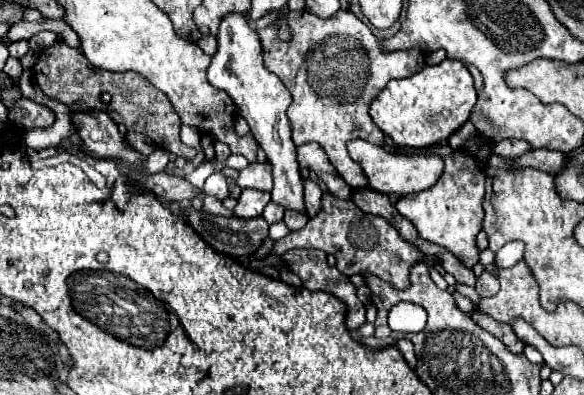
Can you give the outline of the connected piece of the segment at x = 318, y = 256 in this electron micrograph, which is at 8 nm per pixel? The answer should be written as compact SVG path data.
M289 250L283 254L283 260L291 268L291 272L301 278L307 290L331 292L349 306L345 324L351 332L367 322L365 306L355 296L355 286L335 266L327 264L323 250Z

